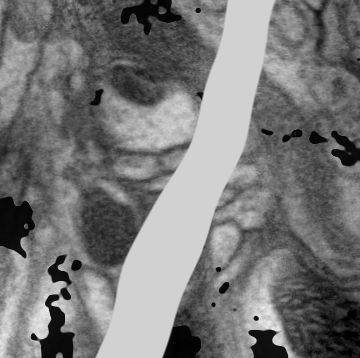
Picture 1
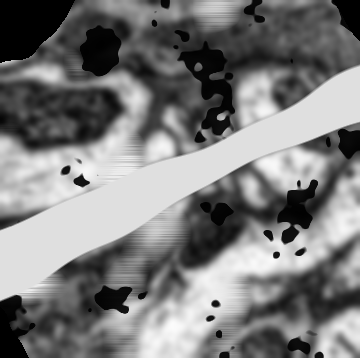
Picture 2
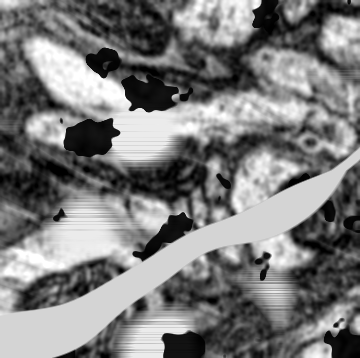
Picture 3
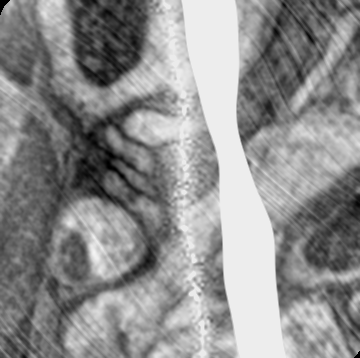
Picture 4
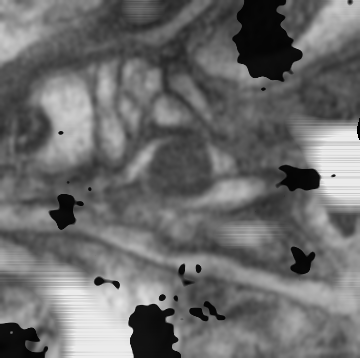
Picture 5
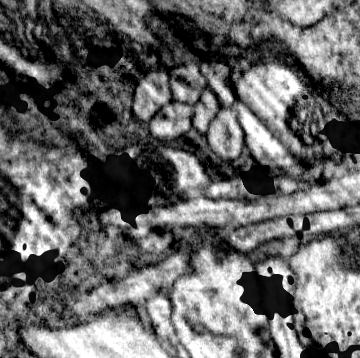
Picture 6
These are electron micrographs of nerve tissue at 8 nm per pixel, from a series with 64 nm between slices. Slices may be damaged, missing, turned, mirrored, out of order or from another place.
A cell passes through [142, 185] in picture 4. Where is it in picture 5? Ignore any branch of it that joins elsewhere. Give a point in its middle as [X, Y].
[128, 110]

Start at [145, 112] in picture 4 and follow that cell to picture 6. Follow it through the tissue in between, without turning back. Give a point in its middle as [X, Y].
[175, 121]

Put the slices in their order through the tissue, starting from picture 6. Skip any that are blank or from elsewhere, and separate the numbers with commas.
6, 5, 1, 3, 2, 4

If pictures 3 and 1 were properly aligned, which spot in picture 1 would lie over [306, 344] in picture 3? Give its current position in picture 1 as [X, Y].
[317, 98]

